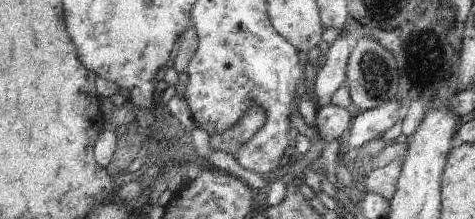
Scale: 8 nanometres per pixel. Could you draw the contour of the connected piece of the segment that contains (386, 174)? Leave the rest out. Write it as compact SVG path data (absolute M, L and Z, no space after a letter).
M401 160L391 161L383 167L366 171L362 180L359 181L359 185L364 189L377 193L377 195L383 195L385 199L393 199L401 177L401 169Z

